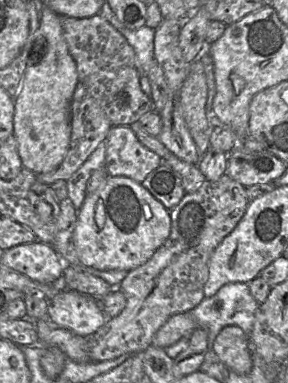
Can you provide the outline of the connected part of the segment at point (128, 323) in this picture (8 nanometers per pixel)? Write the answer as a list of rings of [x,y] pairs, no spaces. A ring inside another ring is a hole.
[[[226,173],[215,181],[205,180],[200,187],[186,193],[176,207],[170,210],[171,232],[164,244],[144,264],[130,270],[117,287],[126,298],[124,309],[107,321],[89,339],[89,355],[92,361],[104,361],[118,358],[121,355],[142,353],[152,344],[156,332],[173,315],[189,312],[204,299],[204,286],[208,279],[210,256],[237,226],[244,216],[249,200],[246,187]]]

